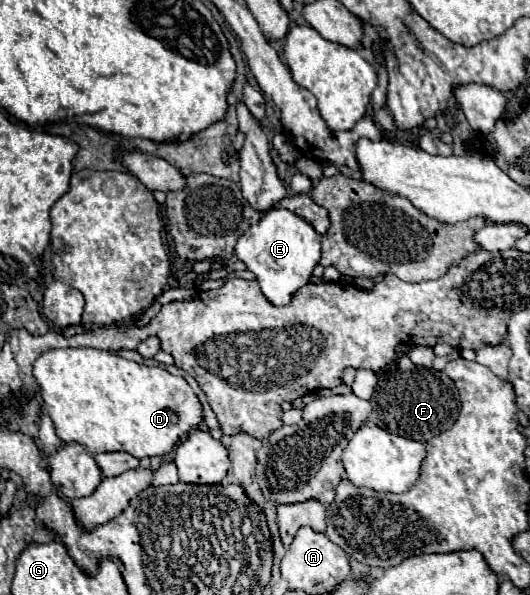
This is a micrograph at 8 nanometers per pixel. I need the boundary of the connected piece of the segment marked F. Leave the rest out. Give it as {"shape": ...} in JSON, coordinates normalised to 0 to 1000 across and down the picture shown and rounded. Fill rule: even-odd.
{"shape":[[[781,617],[770,624],[740,620],[713,630],[713,650],[698,671],[702,694],[694,697],[694,708],[717,714],[732,728],[747,728],[755,734],[800,745],[823,734],[823,728],[834,728],[838,721],[849,721],[860,711],[868,694],[864,671],[868,667],[857,640],[834,624],[800,617]]]}

